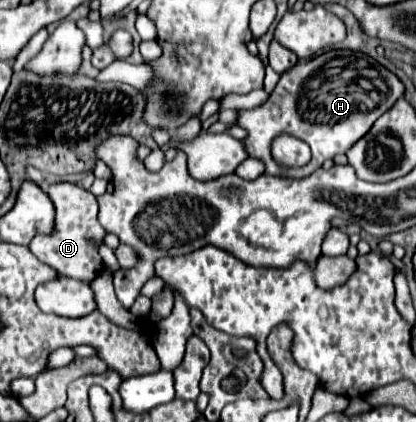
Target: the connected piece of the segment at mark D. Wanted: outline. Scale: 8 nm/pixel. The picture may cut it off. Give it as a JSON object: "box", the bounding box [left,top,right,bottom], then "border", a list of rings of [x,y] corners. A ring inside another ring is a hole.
{"box":[29,182,105,282],"border":[[[71,182],[51,184],[47,194],[57,208],[55,228],[53,228],[53,234],[37,234],[37,238],[31,240],[29,248],[41,262],[53,266],[61,276],[91,282],[103,270],[103,260],[97,254],[95,244],[91,244],[89,240],[93,238],[95,242],[101,242],[101,238],[105,236],[105,228],[97,222],[97,210],[99,210],[97,198],[91,192]]]}

